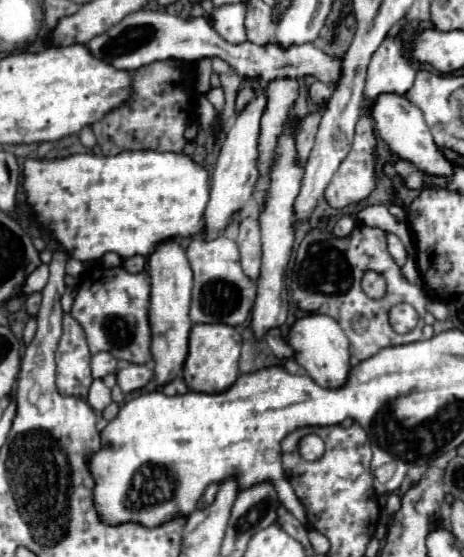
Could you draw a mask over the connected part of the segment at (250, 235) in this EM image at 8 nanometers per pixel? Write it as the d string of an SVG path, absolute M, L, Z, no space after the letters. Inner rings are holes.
M243 218L239 222L237 244L239 244L239 252L241 252L243 272L251 280L257 280L259 268L261 268L261 232L259 232L257 218Z

